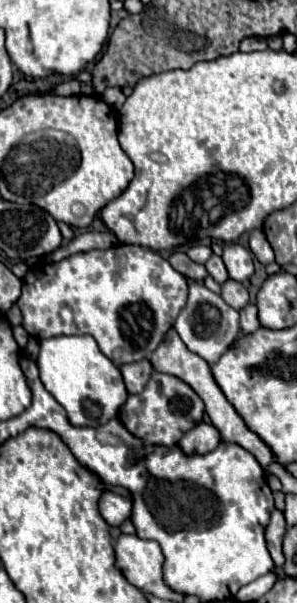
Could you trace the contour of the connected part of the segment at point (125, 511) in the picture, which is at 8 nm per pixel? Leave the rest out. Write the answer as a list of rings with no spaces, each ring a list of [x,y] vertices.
[[[105,490],[99,498],[99,512],[109,526],[119,528],[125,520],[131,518],[131,500],[117,492]]]

